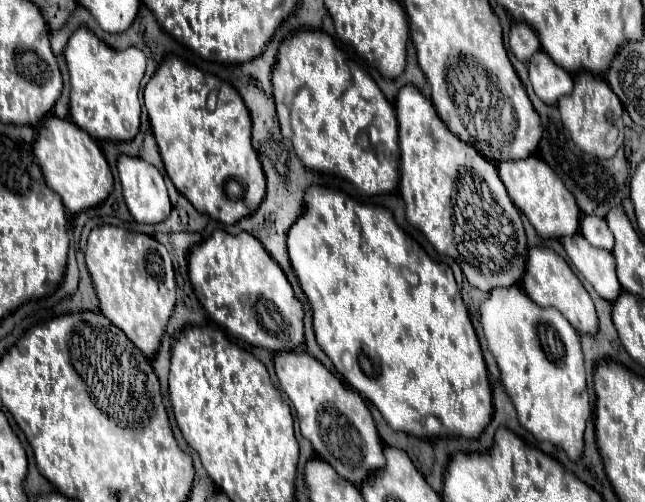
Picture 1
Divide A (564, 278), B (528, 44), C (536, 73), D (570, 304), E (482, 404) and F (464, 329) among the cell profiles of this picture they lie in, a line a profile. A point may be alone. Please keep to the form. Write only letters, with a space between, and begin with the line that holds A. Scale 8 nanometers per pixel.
A D
B
C
E F

